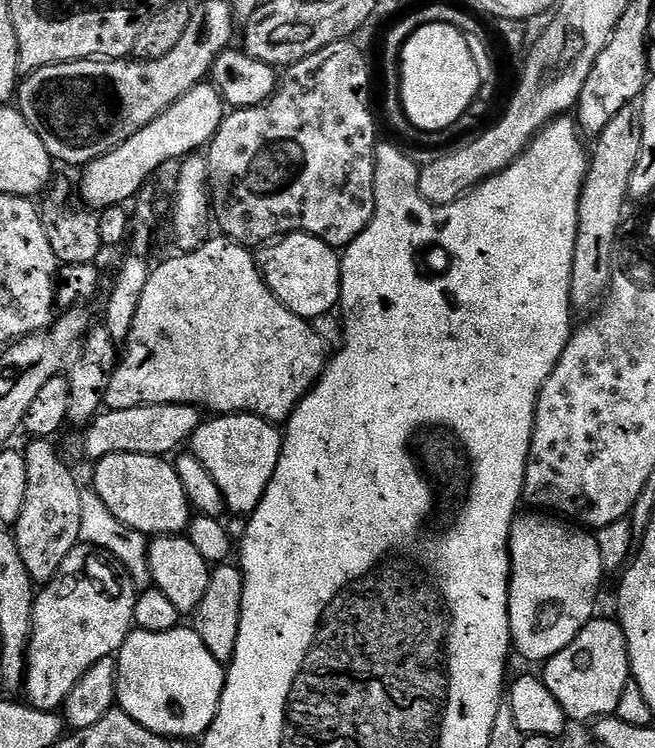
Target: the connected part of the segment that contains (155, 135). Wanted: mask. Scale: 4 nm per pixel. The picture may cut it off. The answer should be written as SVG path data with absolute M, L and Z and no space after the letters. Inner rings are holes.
M205 82L194 86L174 106L170 106L154 122L142 126L134 138L126 138L122 146L102 154L102 158L92 160L83 169L84 177L78 184L78 196L92 210L118 208L135 201L148 180L163 164L171 160L183 161L185 158L199 153L220 129L226 115L226 105L220 92L212 83ZM201 147L201 148L200 148ZM148 180L148 181L147 181ZM129 200L129 202L127 201Z

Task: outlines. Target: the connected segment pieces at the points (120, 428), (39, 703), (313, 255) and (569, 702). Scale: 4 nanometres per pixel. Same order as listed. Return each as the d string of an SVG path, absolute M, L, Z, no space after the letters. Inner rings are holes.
M139 404L130 410L104 410L87 425L84 452L92 462L110 454L150 454L167 457L181 446L187 445L201 423L202 412L195 404Z
M79 543L70 554L66 554L66 562L54 574L48 584L43 585L36 593L36 605L32 607L32 637L28 643L28 669L24 678L23 695L27 703L43 712L56 712L63 709L70 690L78 686L78 682L102 658L116 656L126 642L134 625L134 602L138 595L137 585L131 579L124 581L116 589L104 588L112 580L112 572L104 565L105 557L99 548L91 544Z
M291 232L275 242L261 247L258 252L258 267L264 276L266 286L294 314L312 322L319 315L335 313L340 303L341 253L322 242L316 236L305 232Z
M594 618L566 646L548 660L543 661L542 679L546 690L558 698L558 706L569 721L588 720L595 722L605 716L615 716L622 690L630 683L632 663L628 660L628 643L624 629L615 619Z

